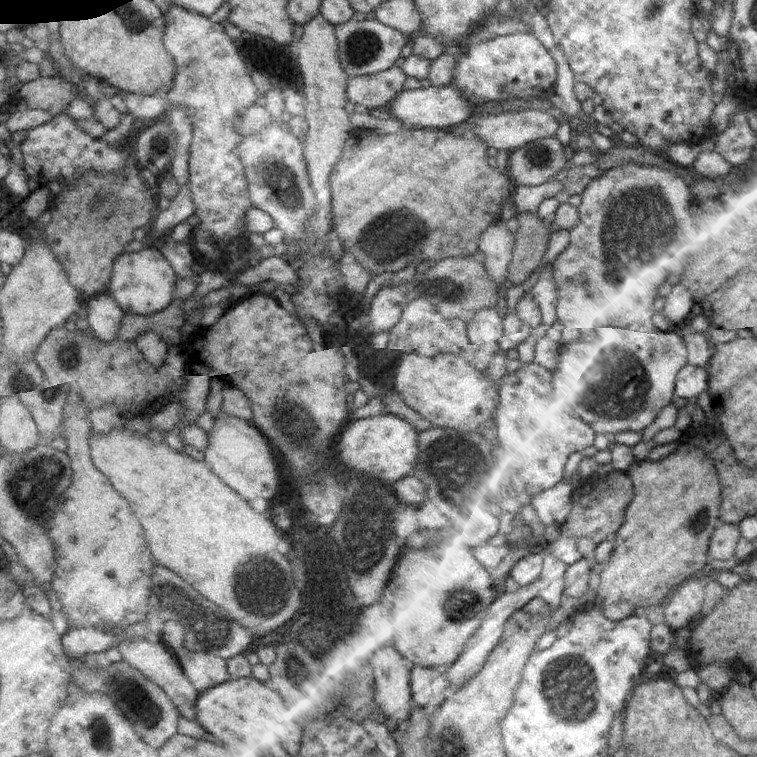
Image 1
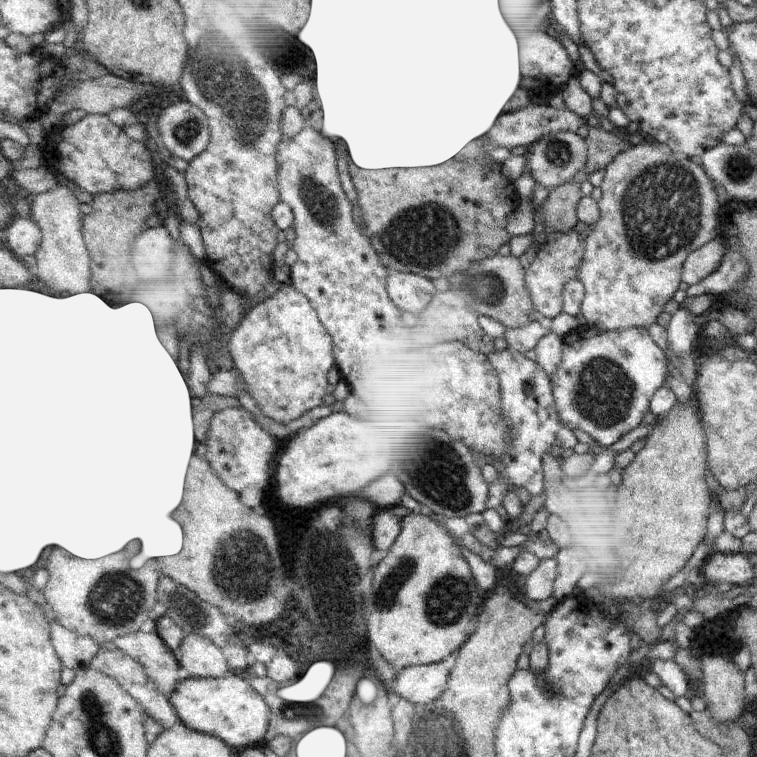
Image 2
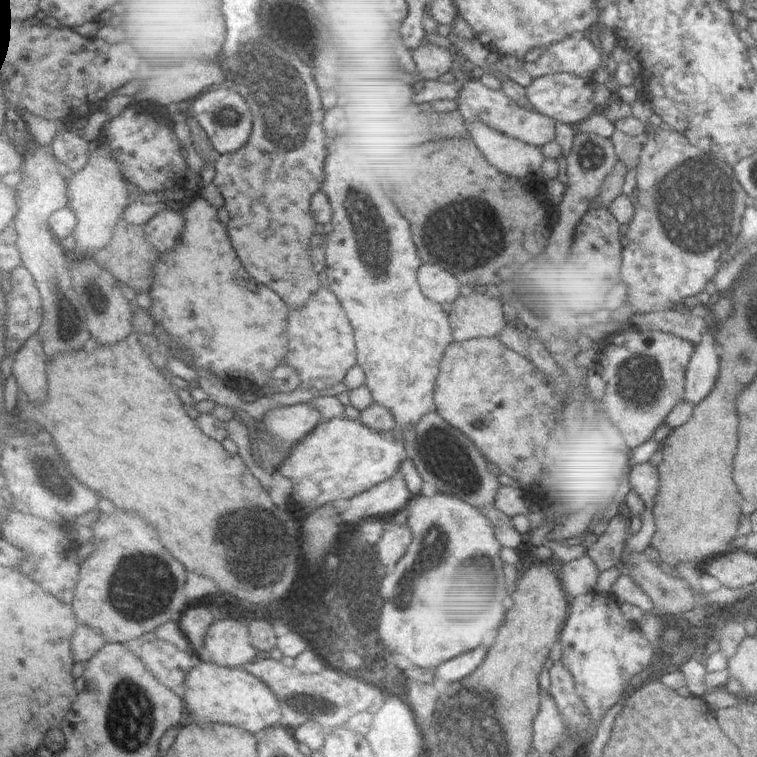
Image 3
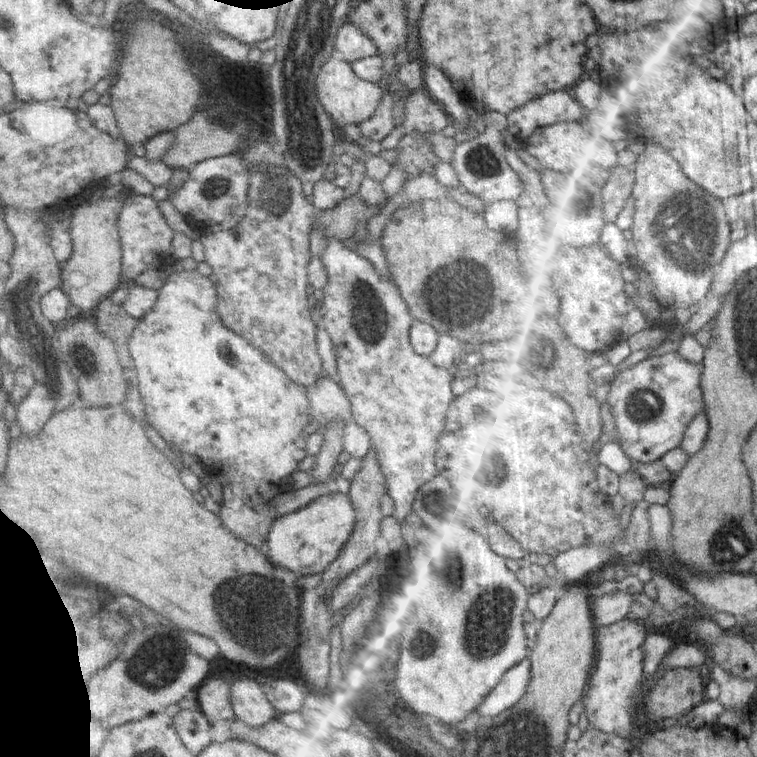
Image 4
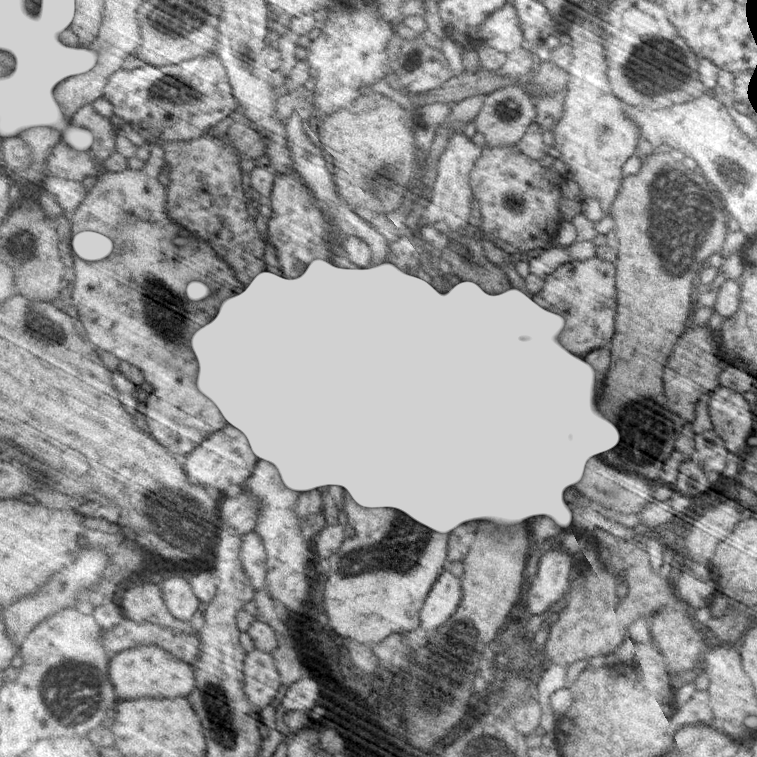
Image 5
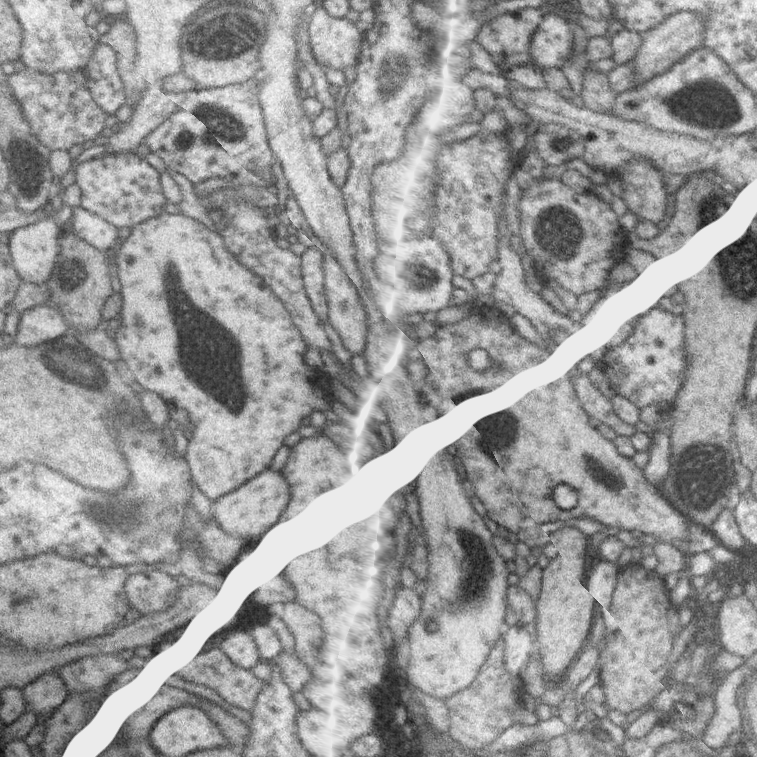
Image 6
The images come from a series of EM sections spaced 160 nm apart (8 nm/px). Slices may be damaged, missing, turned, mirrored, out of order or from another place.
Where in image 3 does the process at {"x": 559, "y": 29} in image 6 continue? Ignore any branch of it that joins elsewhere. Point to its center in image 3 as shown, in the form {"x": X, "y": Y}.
{"x": 565, "y": 98}

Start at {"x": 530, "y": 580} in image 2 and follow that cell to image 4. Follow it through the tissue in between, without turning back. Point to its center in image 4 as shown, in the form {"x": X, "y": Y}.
{"x": 616, "y": 606}

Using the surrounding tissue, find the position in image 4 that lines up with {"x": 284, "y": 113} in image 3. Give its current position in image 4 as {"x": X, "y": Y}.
{"x": 266, "y": 181}

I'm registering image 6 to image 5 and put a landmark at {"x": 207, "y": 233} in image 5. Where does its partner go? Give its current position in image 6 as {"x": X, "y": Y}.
{"x": 244, "y": 273}

